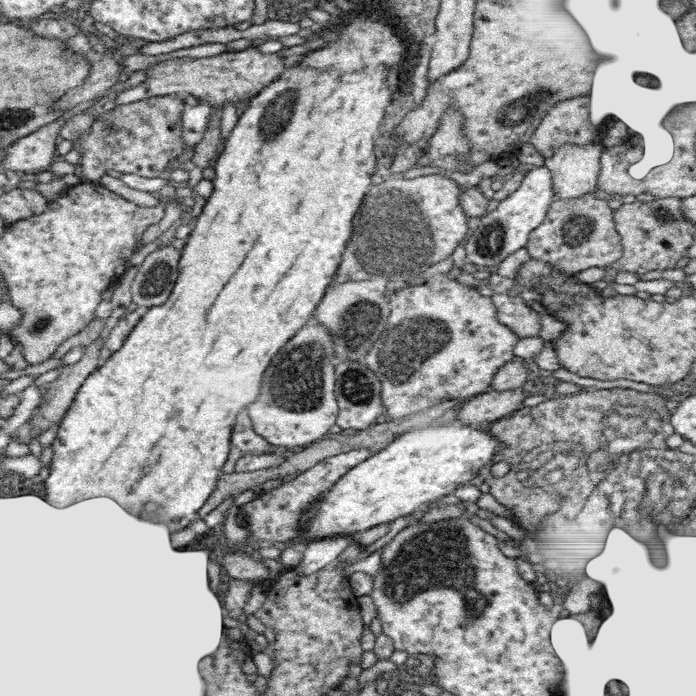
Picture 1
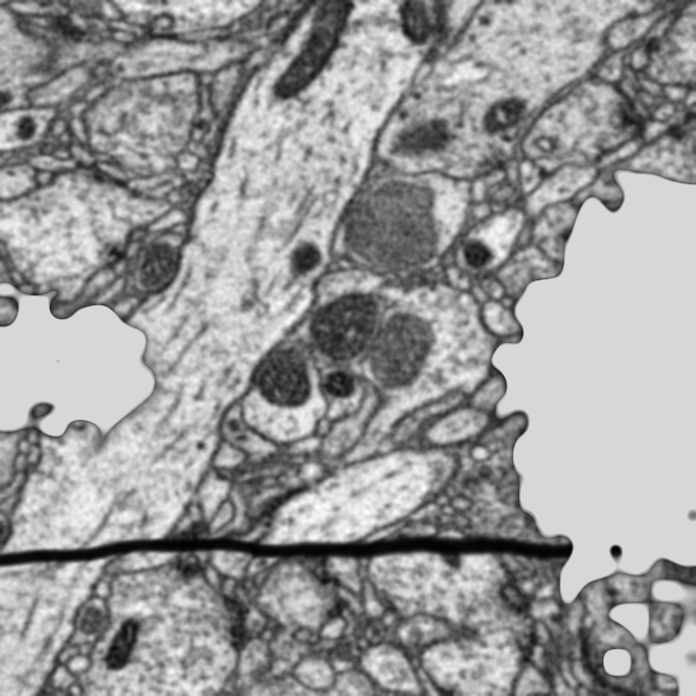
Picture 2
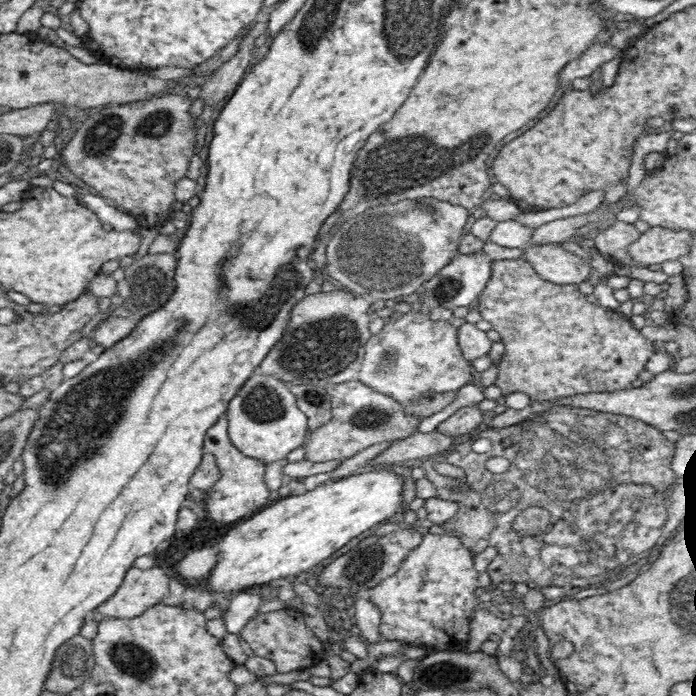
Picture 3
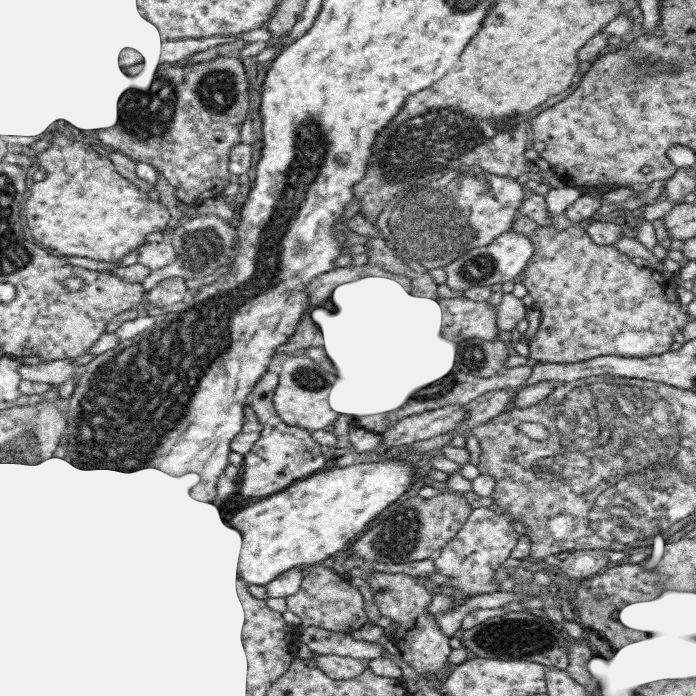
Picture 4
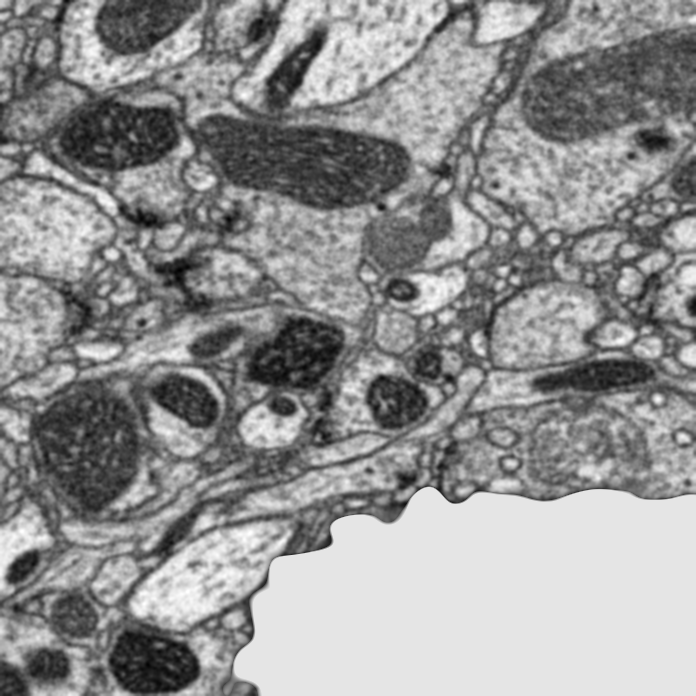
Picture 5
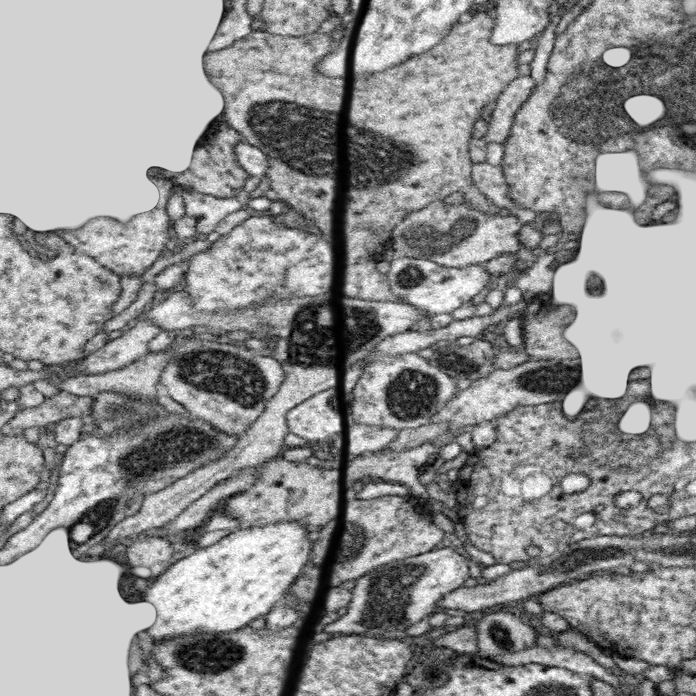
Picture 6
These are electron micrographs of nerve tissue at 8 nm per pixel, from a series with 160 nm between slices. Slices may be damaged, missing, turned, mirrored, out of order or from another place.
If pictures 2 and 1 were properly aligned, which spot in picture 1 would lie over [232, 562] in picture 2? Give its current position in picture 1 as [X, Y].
[249, 598]

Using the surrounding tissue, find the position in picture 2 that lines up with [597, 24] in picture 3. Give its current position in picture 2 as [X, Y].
[613, 1]

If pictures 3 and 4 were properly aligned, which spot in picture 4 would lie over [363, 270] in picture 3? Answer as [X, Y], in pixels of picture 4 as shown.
[411, 235]

